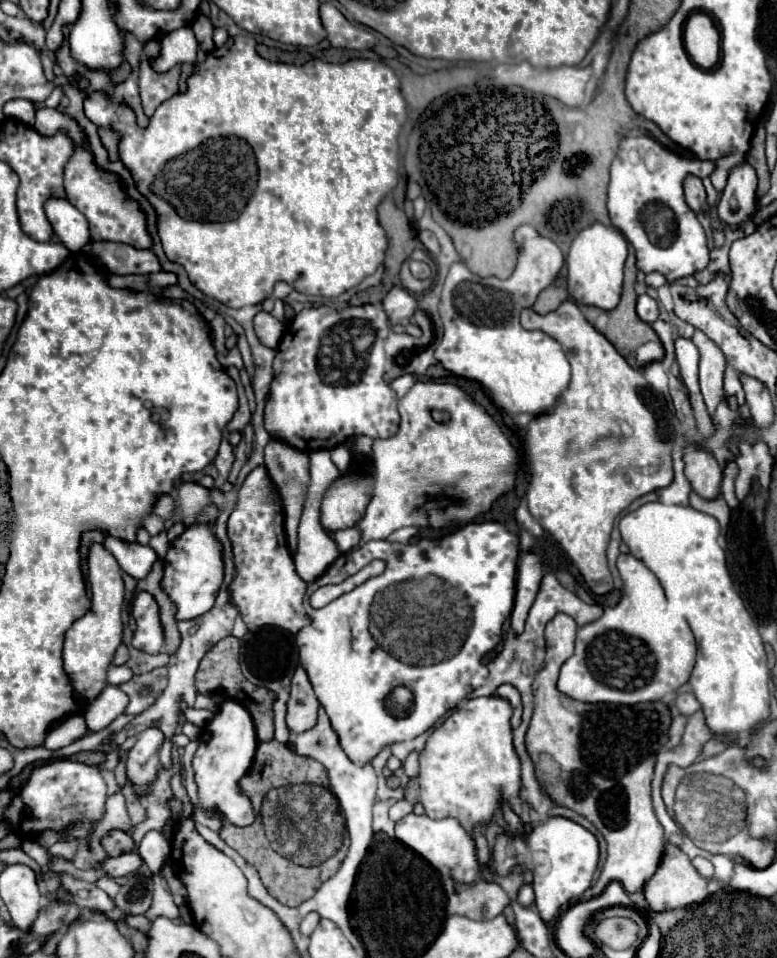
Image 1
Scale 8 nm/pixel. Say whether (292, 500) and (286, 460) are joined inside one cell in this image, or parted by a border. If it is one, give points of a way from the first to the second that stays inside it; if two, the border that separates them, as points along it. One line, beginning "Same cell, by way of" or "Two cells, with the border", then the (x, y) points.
Same cell, by way of (290, 481)

